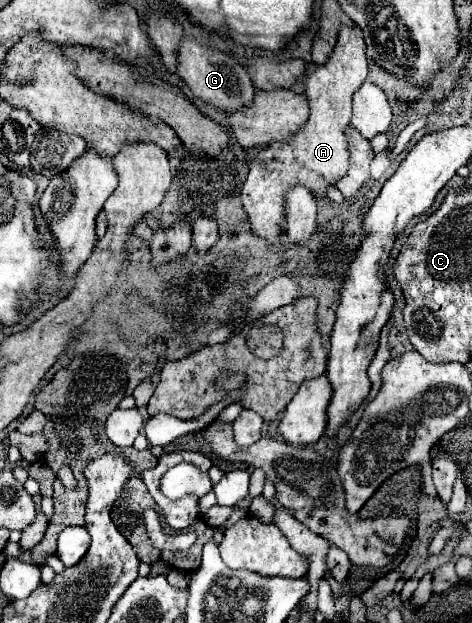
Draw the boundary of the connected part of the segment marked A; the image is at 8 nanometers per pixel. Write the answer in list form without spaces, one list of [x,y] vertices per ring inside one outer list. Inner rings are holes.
[[[342,26],[338,30],[336,46],[334,46],[332,54],[328,56],[328,60],[324,64],[318,64],[314,68],[314,72],[310,76],[306,76],[306,80],[304,80],[304,96],[308,98],[308,106],[310,106],[310,116],[308,116],[304,128],[300,128],[300,132],[292,134],[292,138],[288,142],[268,144],[250,164],[250,172],[242,186],[240,198],[242,198],[244,210],[248,214],[248,220],[250,220],[256,236],[262,236],[262,238],[274,242],[278,238],[278,234],[282,232],[282,222],[284,222],[282,202],[284,202],[284,192],[288,190],[288,186],[300,182],[300,184],[308,186],[314,196],[326,196],[328,184],[334,184],[340,176],[346,174],[348,142],[344,136],[344,128],[350,124],[350,116],[352,116],[352,94],[354,94],[354,90],[358,90],[362,86],[362,82],[366,80],[366,74],[368,74],[368,58],[366,58],[366,42],[364,42],[362,30],[358,26]]]

